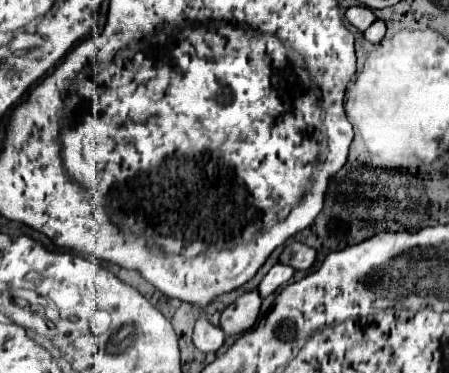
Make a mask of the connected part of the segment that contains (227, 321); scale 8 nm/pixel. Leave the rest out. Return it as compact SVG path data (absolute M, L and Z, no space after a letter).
M257 290L245 292L243 296L239 296L231 306L227 306L221 312L221 330L231 336L231 334L241 334L245 330L249 330L259 314L261 308L261 298Z

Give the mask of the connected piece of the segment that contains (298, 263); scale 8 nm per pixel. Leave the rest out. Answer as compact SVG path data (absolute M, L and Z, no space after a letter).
M293 240L281 252L279 262L285 266L291 266L295 270L307 270L315 262L315 250L299 240Z

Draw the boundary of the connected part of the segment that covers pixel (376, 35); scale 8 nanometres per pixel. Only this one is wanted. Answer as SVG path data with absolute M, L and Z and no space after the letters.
M375 20L367 30L365 30L365 38L369 42L379 42L385 36L385 24L381 20Z

